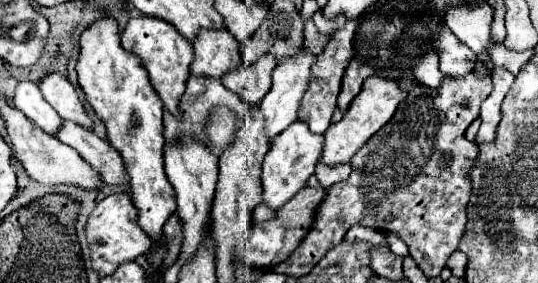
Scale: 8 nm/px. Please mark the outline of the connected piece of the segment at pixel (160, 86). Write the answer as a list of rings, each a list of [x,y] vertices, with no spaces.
[[[139,16],[139,18],[131,18],[127,22],[125,30],[121,32],[121,46],[141,60],[143,68],[149,74],[149,82],[151,82],[153,90],[163,100],[163,106],[173,116],[179,114],[179,98],[183,96],[183,90],[185,90],[185,84],[189,78],[189,66],[193,62],[191,44],[181,34],[177,34],[177,30],[169,22]]]

